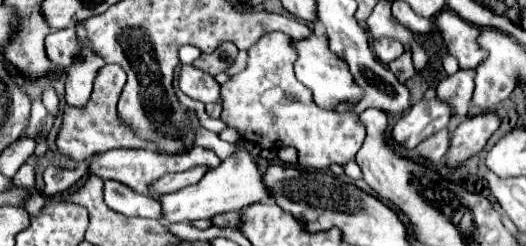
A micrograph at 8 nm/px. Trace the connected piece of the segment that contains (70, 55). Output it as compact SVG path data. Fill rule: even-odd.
M74 27L52 31L46 37L46 55L54 65L62 69L72 65L76 51L78 51L78 41L76 41Z

